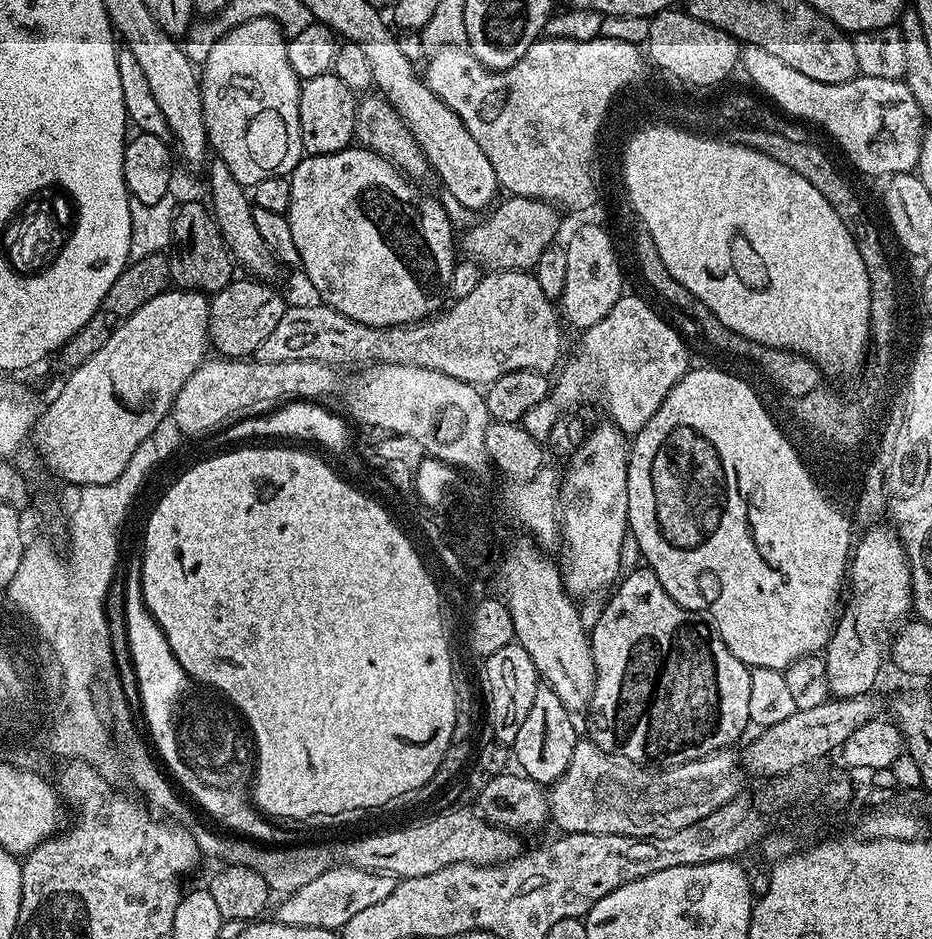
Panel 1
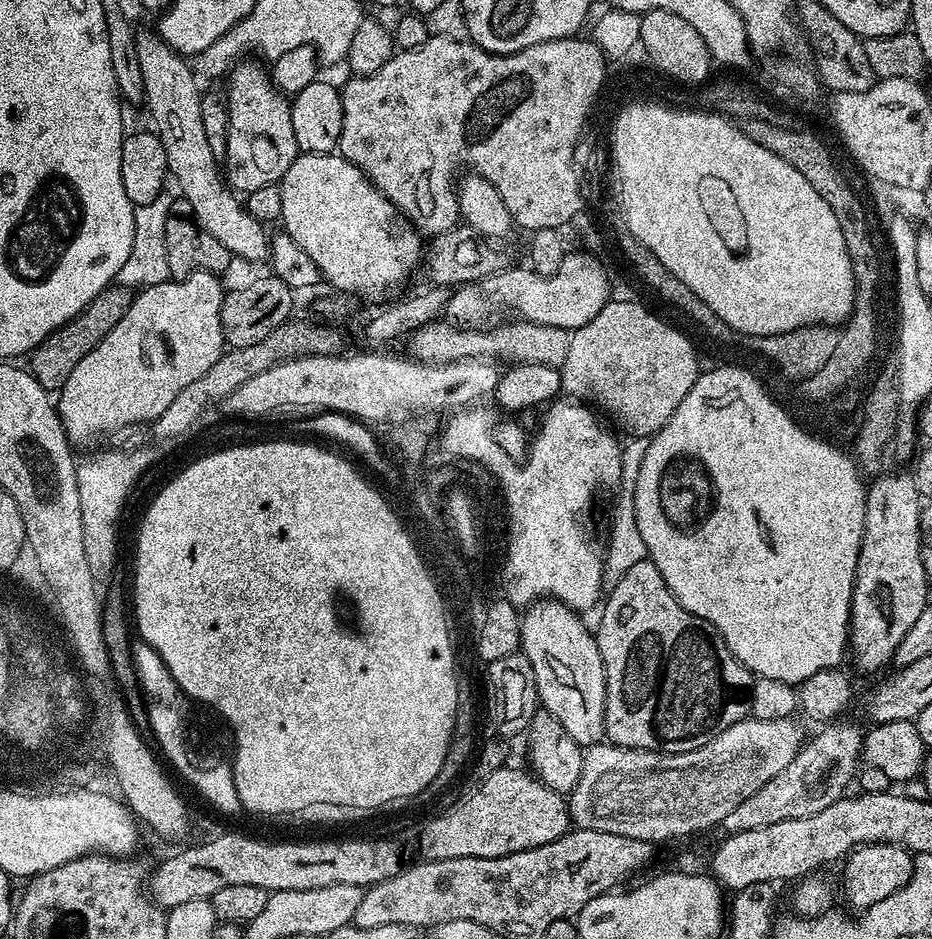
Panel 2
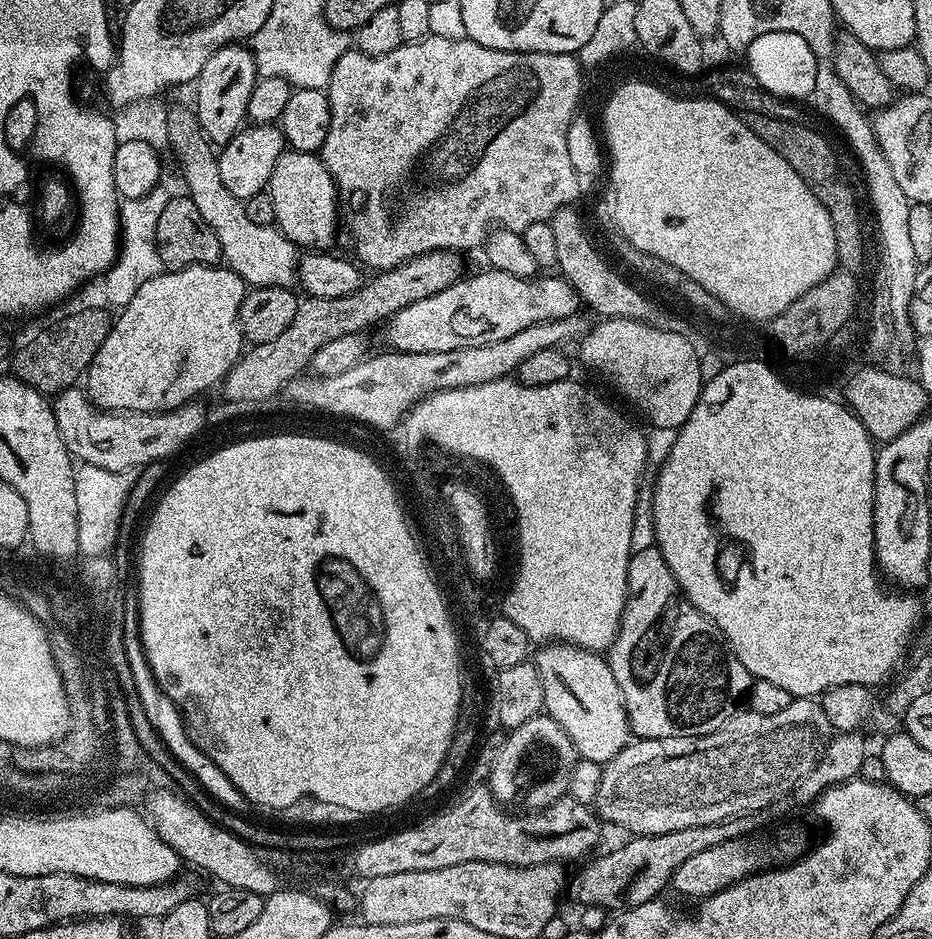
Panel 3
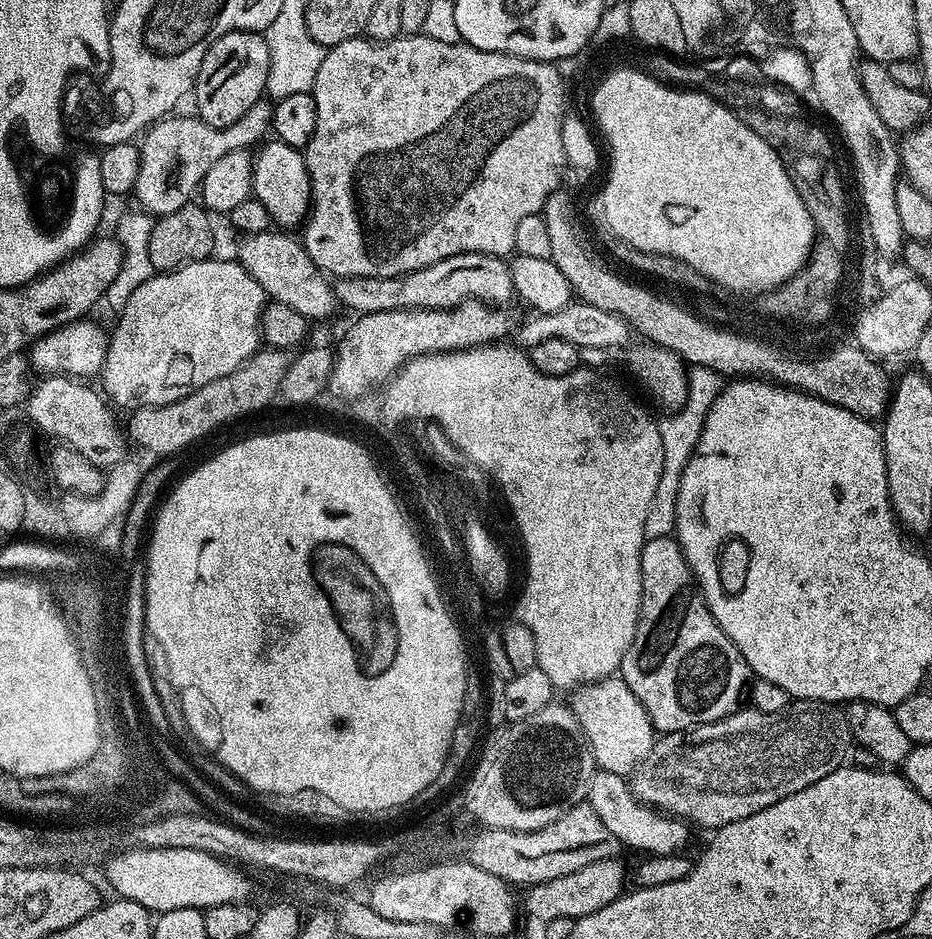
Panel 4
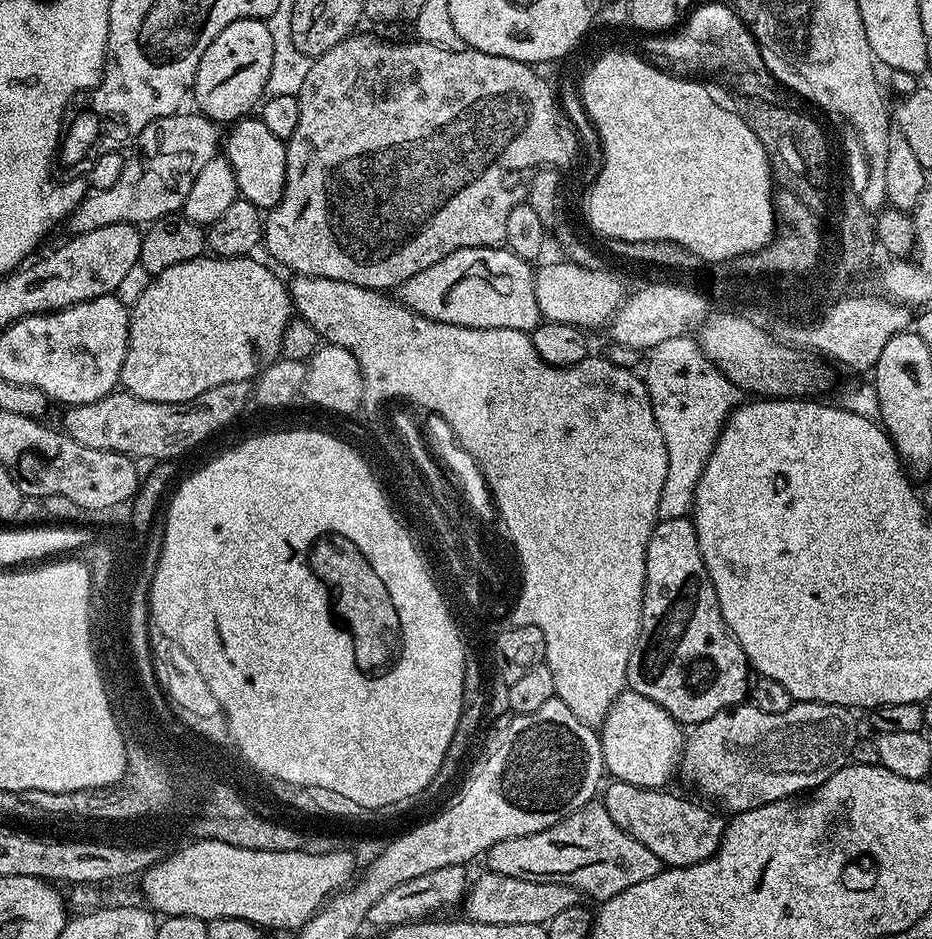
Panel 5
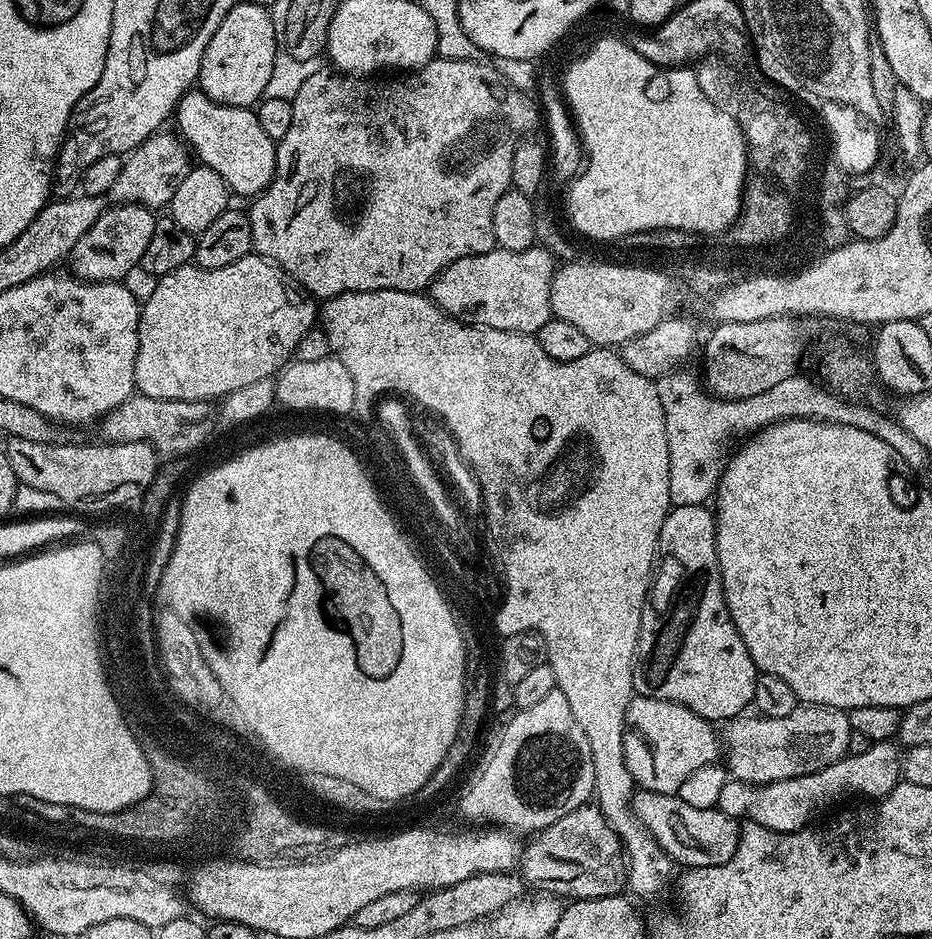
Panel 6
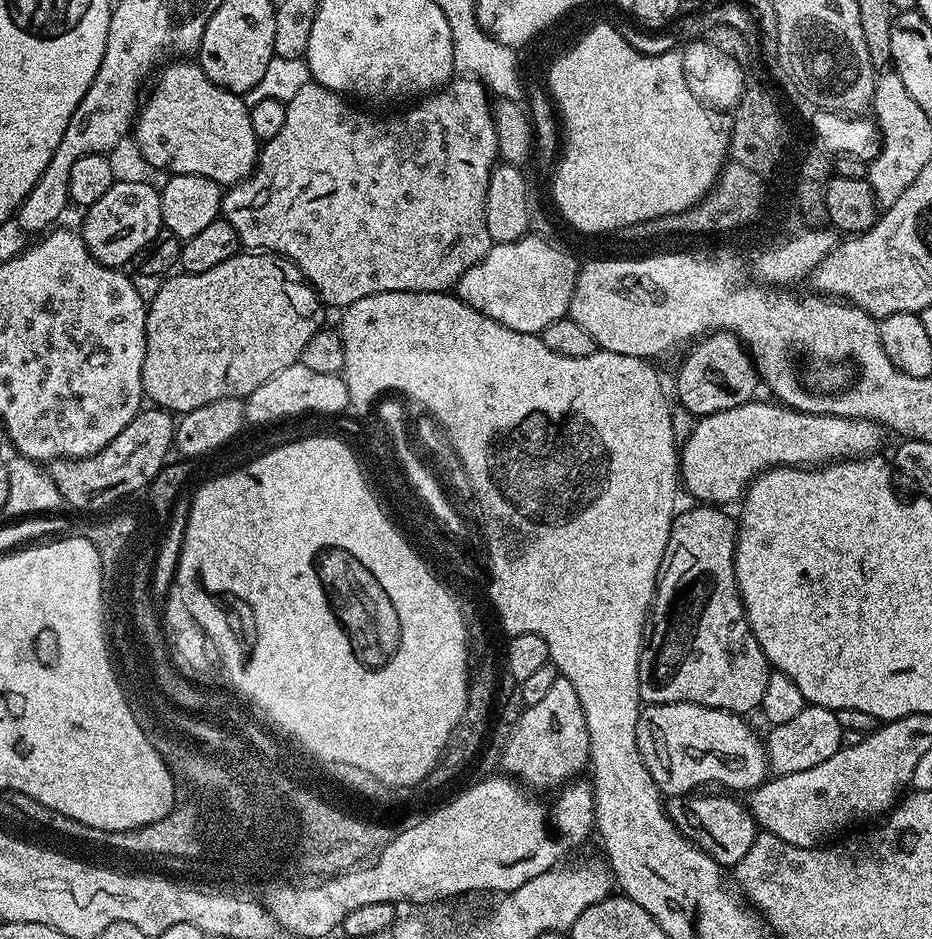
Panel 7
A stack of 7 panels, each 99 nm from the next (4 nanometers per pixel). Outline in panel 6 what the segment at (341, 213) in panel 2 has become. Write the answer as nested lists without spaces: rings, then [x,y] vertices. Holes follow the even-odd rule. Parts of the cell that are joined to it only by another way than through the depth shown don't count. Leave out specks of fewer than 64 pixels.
[[[189,90],[176,105],[174,124],[175,120],[175,131],[188,145],[191,155],[203,167],[214,170],[235,195],[237,192],[240,196],[255,198],[274,178],[277,141],[262,130],[262,122],[258,122],[252,108],[219,104],[202,91]]]

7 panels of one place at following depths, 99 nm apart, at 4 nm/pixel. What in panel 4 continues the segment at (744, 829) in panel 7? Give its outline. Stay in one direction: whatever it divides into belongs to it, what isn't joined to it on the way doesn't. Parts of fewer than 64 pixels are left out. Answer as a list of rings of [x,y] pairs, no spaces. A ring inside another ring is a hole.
[[[596,771],[594,778],[590,782],[590,790],[586,803],[592,807],[594,814],[602,818],[606,830],[625,849],[633,848],[639,854],[649,856],[674,856],[685,851],[684,847],[688,844],[689,825],[679,816],[671,816],[666,812],[661,812],[659,808],[651,804],[643,804],[632,792],[631,783],[625,777],[614,774],[613,772]]]

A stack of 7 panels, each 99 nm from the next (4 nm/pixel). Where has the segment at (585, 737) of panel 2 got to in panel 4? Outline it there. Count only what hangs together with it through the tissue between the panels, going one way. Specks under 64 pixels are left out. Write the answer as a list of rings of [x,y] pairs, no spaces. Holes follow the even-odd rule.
[[[613,674],[607,680],[597,680],[594,684],[575,689],[571,696],[572,713],[576,715],[576,721],[582,726],[588,744],[592,747],[597,769],[623,777],[635,772],[637,766],[650,754],[658,733],[652,727],[642,702],[634,698],[634,690],[630,690],[630,686],[626,686],[619,675]]]

